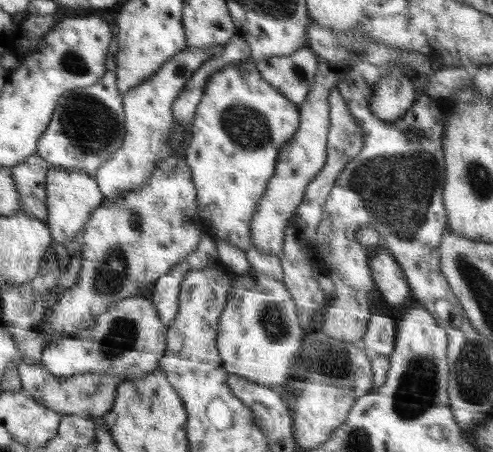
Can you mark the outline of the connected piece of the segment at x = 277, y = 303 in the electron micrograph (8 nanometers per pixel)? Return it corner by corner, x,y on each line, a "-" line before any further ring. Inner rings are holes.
252,270
232,274
232,284
217,328
217,349
225,371
250,382
276,388
292,372
307,330
298,322
297,306
282,281

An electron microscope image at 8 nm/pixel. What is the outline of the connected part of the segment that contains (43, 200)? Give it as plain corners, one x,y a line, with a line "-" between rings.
34,153
22,163
12,166
12,178
16,189
21,194
21,212
42,219
47,222
48,209
48,172
51,168
49,162

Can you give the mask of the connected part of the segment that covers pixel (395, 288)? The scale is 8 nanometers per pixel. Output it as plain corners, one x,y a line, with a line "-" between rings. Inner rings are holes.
378,245
369,268
381,301
398,308
412,296
406,276
390,250

